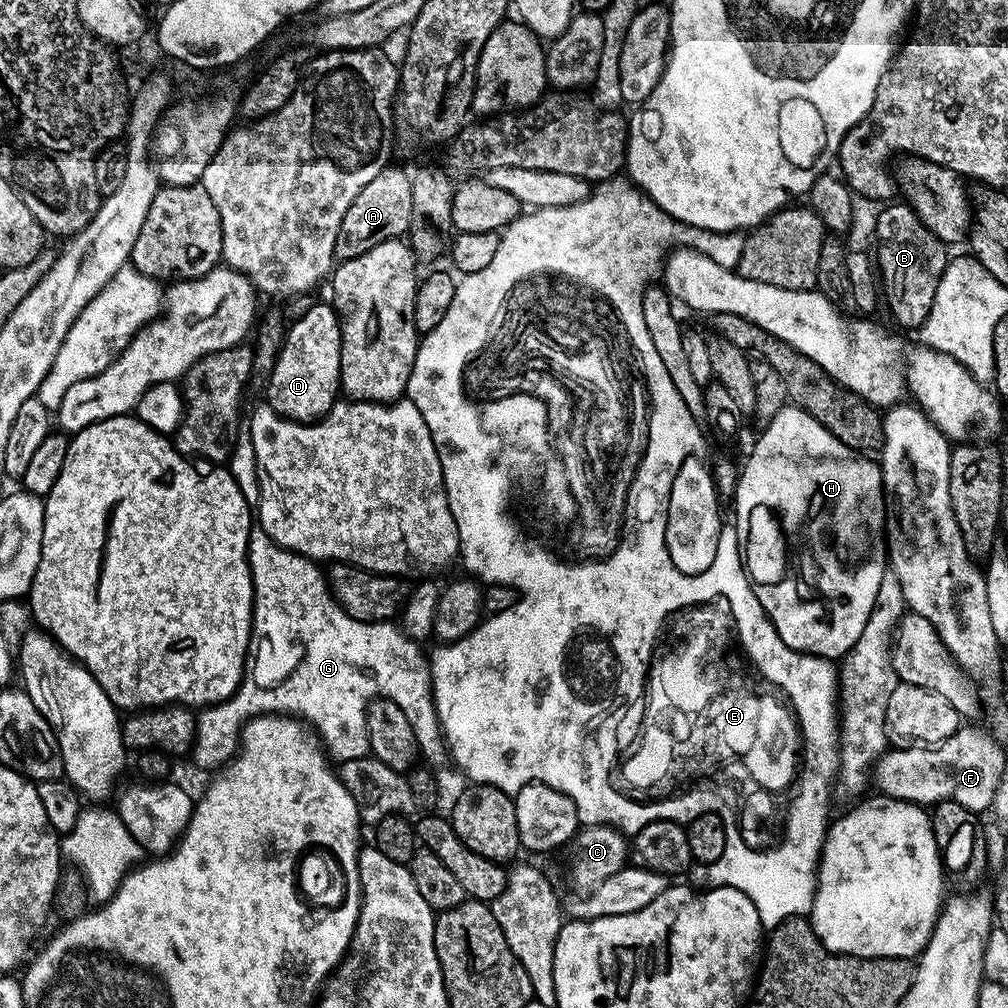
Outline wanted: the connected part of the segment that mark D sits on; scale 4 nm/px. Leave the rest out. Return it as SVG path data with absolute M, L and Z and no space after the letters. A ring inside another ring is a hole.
M324 302L306 309L290 324L284 338L284 347L280 349L280 357L267 380L266 404L278 415L301 422L315 422L328 415L341 391L340 318L331 303Z

